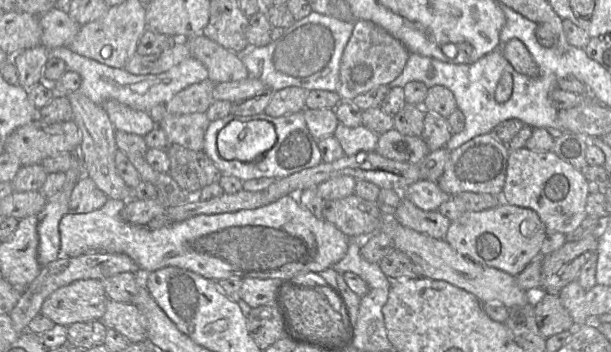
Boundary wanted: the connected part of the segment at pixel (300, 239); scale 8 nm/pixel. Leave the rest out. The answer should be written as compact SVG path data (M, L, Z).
M285 195L274 202L256 209L236 212L197 215L181 222L158 229L126 222L121 213L127 201L108 198L99 209L81 214L65 214L59 223L60 257L78 257L95 253L128 255L142 274L174 266L202 277L220 281L230 277L269 278L281 281L299 280L305 275L317 274L333 267L348 251L349 239L341 230L324 219L316 218L303 207L296 195Z

